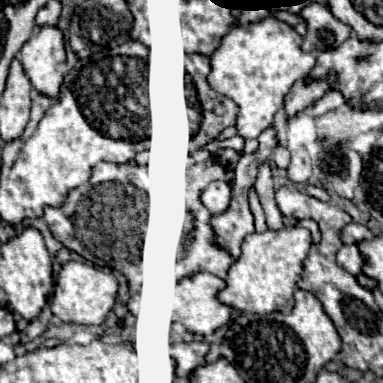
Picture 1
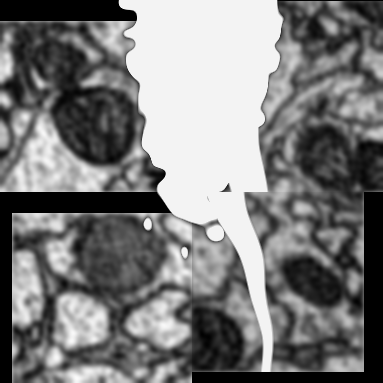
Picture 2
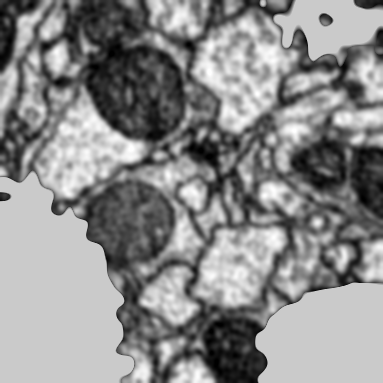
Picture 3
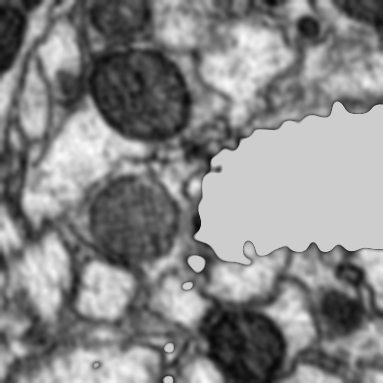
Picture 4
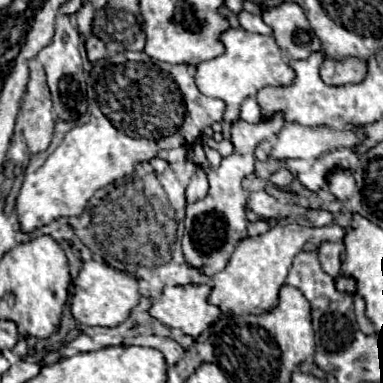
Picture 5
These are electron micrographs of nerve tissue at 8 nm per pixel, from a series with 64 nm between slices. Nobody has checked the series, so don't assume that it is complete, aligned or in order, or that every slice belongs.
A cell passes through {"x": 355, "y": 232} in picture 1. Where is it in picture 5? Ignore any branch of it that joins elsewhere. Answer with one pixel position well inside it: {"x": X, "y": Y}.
{"x": 257, "y": 272}

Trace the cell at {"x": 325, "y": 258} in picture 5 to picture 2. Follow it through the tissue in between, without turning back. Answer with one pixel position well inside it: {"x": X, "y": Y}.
{"x": 334, "y": 238}

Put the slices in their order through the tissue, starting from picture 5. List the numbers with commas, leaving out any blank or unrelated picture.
5, 4, 1, 3, 2

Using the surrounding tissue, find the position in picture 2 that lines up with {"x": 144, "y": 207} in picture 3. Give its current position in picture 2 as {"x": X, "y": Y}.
{"x": 132, "y": 238}

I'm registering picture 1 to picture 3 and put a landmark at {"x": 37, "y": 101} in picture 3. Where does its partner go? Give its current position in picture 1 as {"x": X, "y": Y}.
{"x": 22, "y": 95}

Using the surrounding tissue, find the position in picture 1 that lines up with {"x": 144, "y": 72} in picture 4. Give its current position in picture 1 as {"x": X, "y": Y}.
{"x": 128, "y": 77}

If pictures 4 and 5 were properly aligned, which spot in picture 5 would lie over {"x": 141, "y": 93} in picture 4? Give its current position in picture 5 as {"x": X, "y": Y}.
{"x": 140, "y": 97}

